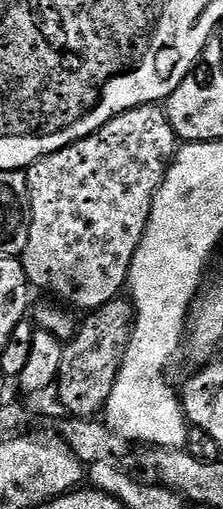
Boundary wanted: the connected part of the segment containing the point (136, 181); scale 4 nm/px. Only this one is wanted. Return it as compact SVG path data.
M153 103L150 105L139 105L133 109L126 110L124 113L119 113L117 117L107 121L101 129L94 131L88 137L82 138L81 141L70 143L50 155L38 159L33 165L29 165L26 172L28 174L32 218L30 219L30 235L26 239L26 247L22 254L22 264L24 273L28 276L29 286L33 290L41 289L44 293L53 293L57 297L53 297L57 302L63 303L73 310L84 309L83 311L91 311L121 296L122 290L128 283L128 272L132 266L132 260L142 243L142 235L148 226L156 192L162 187L164 177L168 174L168 168L171 167L172 160L176 157L177 148L178 138L174 127L170 127L167 108L163 104Z

